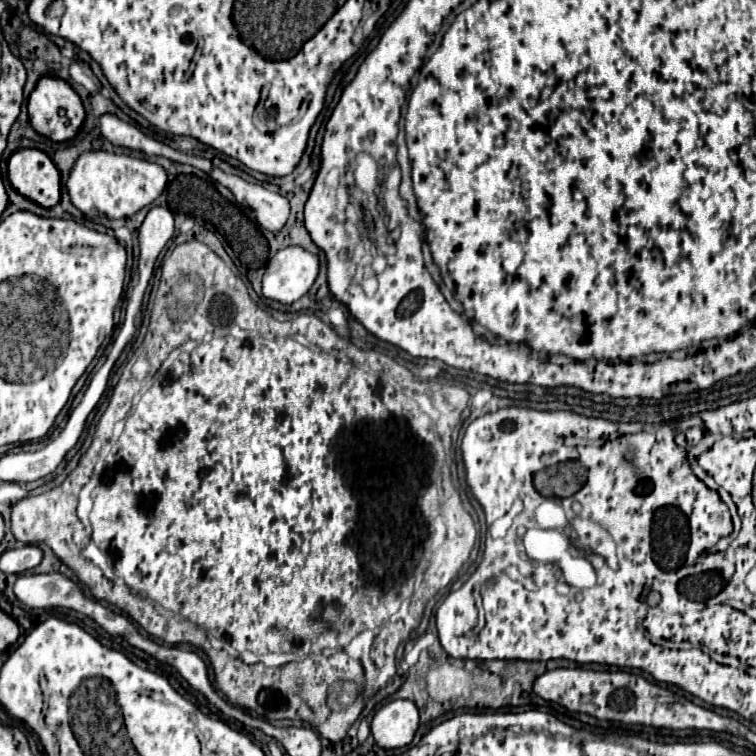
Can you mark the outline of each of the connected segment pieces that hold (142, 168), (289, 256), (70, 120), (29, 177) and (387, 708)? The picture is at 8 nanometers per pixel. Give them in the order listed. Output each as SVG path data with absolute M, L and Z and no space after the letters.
M105 150L83 152L75 160L67 178L67 192L73 206L79 208L85 216L103 214L107 218L125 218L139 212L143 206L157 200L165 186L167 174L159 164Z
M301 246L279 250L263 274L263 296L291 304L305 296L319 274L319 256Z
M43 76L37 82L35 90L29 96L27 112L29 112L31 126L39 134L47 136L53 142L63 142L63 140L73 138L79 132L79 128L85 120L85 108L81 104L81 98L77 96L77 92L65 80L59 80L59 78L53 78L53 76Z
M21 148L7 160L11 186L43 208L59 204L61 176L51 158L37 148Z
M393 700L385 704L371 722L371 734L383 750L395 750L411 744L419 728L419 710L411 700Z

